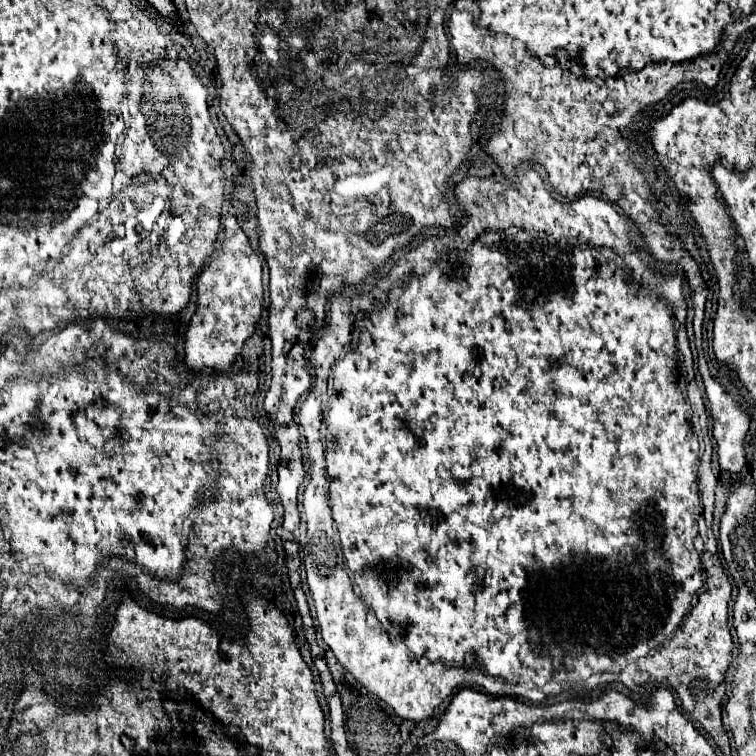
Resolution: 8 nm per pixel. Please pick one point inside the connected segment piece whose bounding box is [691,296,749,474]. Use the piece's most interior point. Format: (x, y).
(730, 425)

